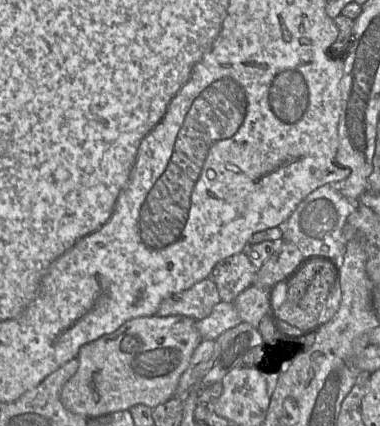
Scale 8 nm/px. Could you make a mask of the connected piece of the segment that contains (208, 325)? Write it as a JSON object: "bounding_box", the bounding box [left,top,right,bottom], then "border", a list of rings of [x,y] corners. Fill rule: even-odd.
{"bounding_box":[195,301,241,341],"border":[[[220,301],[211,314],[196,321],[195,326],[202,340],[216,341],[222,333],[236,327],[241,322],[234,304]]]}

